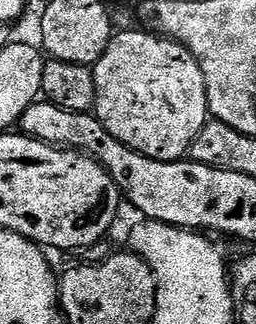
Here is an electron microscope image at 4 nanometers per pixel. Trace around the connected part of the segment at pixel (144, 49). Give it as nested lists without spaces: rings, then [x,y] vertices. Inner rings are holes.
[[[151,31],[113,36],[98,62],[95,117],[128,149],[159,161],[181,160],[210,116],[202,68],[186,47]]]

